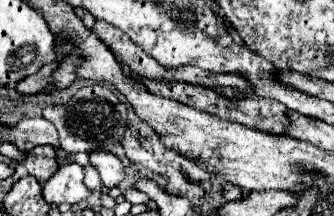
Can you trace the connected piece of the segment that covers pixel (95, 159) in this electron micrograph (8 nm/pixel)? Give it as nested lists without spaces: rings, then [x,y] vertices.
[[[98,148],[98,150],[92,150],[88,154],[88,158],[90,158],[90,166],[96,168],[96,172],[100,174],[100,180],[106,188],[120,184],[120,180],[124,178],[124,166],[112,152]]]

